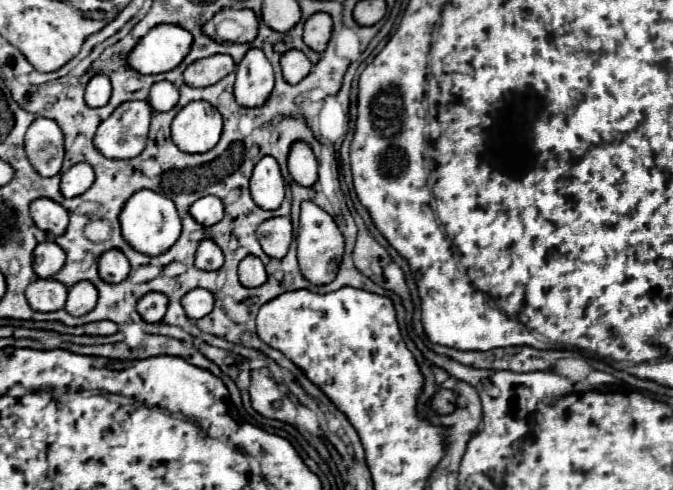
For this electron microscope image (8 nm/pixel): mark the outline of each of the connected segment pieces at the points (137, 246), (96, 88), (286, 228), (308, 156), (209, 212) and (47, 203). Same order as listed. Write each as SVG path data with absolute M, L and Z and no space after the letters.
M141 189L137 191L123 207L121 215L119 215L119 221L121 221L121 231L123 231L123 237L125 241L139 253L145 253L149 257L157 257L161 253L165 253L167 249L171 249L175 245L175 241L179 239L181 235L181 219L177 215L177 209L175 209L175 203L159 193L153 193L153 191L147 191L147 189Z
M95 75L85 89L85 103L89 107L103 107L111 97L111 81L107 75Z
M273 217L263 221L257 228L257 237L263 251L269 257L283 259L289 251L289 243L293 239L293 227L289 217Z
M299 141L291 147L289 173L293 181L303 187L313 187L317 183L317 161L307 143Z
M213 195L201 197L191 205L189 213L203 227L211 227L223 219L223 201L219 201L219 197Z
M45 197L35 199L31 203L31 217L39 229L43 229L55 237L65 233L65 229L69 225L69 211L63 205L55 203L51 199L45 199Z

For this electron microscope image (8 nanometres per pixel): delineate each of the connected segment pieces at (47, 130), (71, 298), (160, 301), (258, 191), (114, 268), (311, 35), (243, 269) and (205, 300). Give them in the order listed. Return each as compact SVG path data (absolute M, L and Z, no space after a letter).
M37 117L25 135L25 151L41 177L53 177L63 165L63 133L53 119Z
M79 281L69 289L65 311L75 317L85 315L95 309L97 299L99 299L99 291L95 289L95 285L91 285L91 281Z
M151 291L137 301L137 311L147 323L159 323L167 311L167 297L163 293Z
M263 157L251 175L251 197L261 209L277 209L285 195L285 183L273 157Z
M109 249L99 257L99 275L107 283L119 283L129 275L129 261L123 251L119 249Z
M315 13L311 19L305 23L303 31L303 41L317 53L323 53L327 49L327 43L331 39L333 31L333 21L327 13Z
M247 255L241 263L239 263L239 281L245 287L259 287L267 281L267 273L265 273L265 265L261 263L259 257L255 255Z
M193 289L181 299L181 305L183 305L187 317L197 321L197 319L201 319L201 317L211 313L211 309L215 305L215 297L207 289Z

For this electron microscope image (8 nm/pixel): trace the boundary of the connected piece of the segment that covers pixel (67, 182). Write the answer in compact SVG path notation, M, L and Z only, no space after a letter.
M77 163L61 175L61 193L65 197L77 197L85 193L93 185L93 181L95 181L95 173L91 165Z

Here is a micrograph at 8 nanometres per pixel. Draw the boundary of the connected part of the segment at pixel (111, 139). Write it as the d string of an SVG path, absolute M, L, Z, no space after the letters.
M147 101L121 103L97 129L95 147L111 159L131 159L145 149L151 107Z

